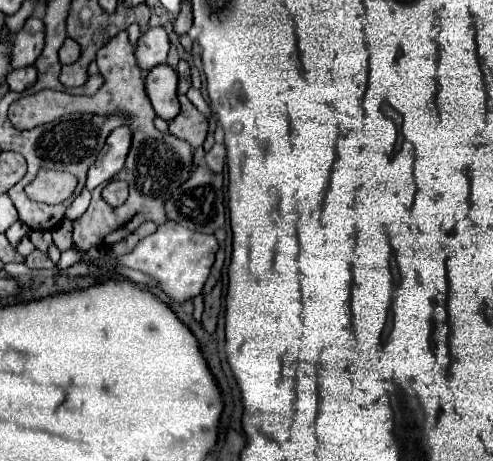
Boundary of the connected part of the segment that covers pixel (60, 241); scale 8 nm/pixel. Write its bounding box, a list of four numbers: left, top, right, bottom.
[52,221,72,251]

